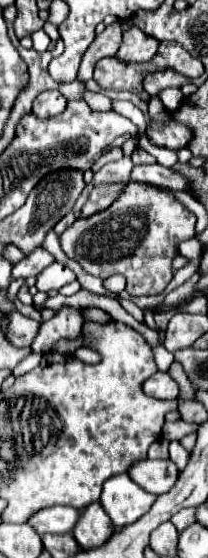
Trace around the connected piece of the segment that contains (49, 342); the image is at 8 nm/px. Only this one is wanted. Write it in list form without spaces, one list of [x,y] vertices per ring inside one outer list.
[[[73,308],[57,310],[49,322],[41,324],[39,334],[33,342],[33,352],[47,354],[51,352],[51,346],[61,338],[77,340],[81,336],[81,326],[83,326],[83,318],[79,310],[73,310]]]

